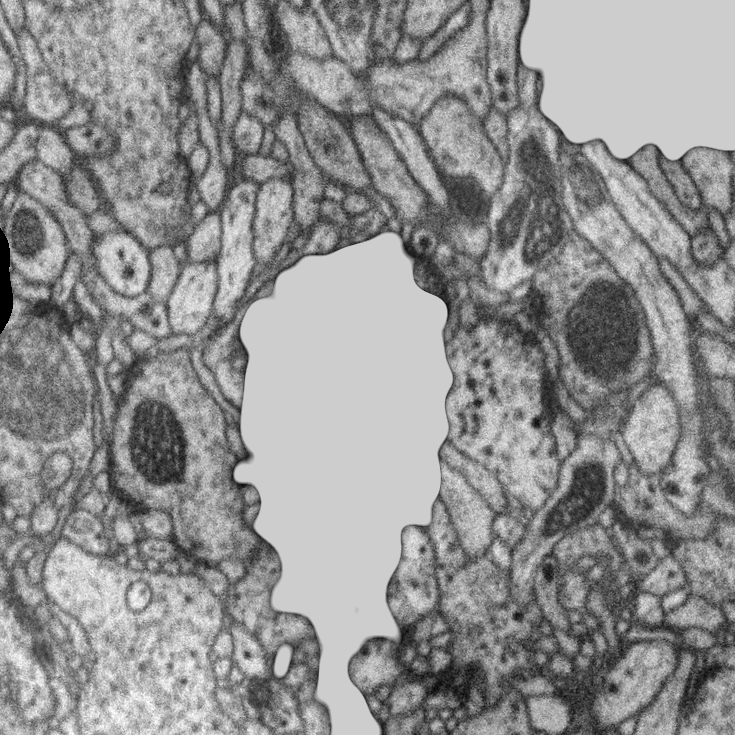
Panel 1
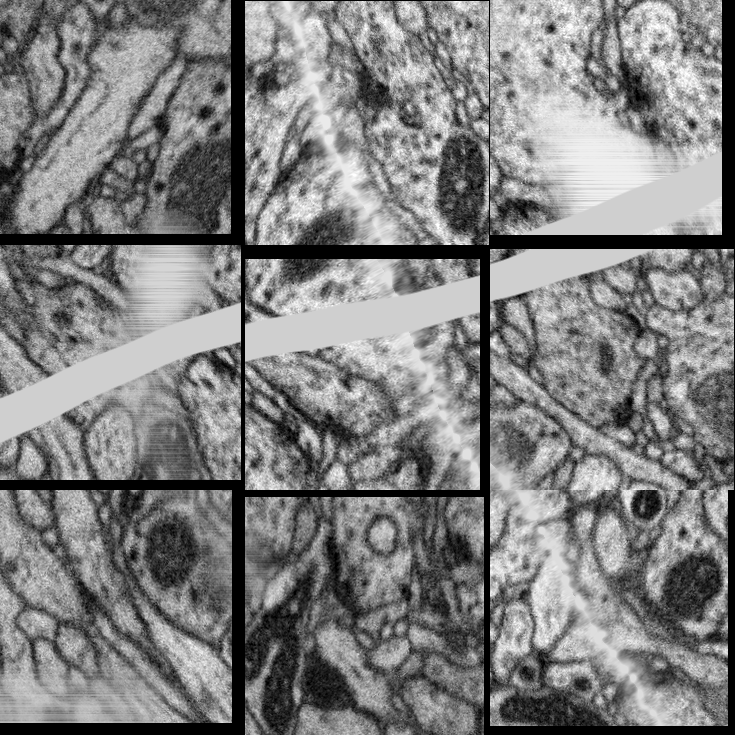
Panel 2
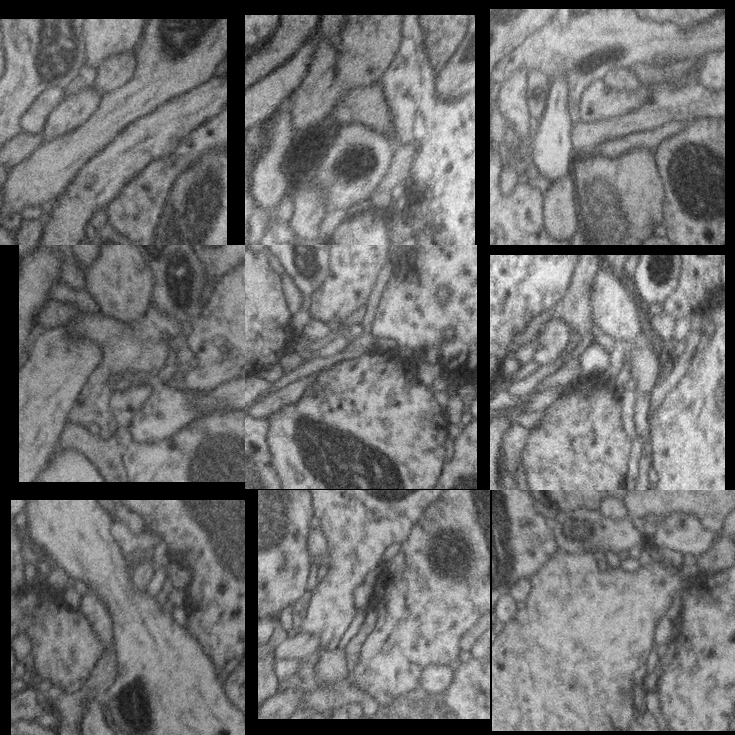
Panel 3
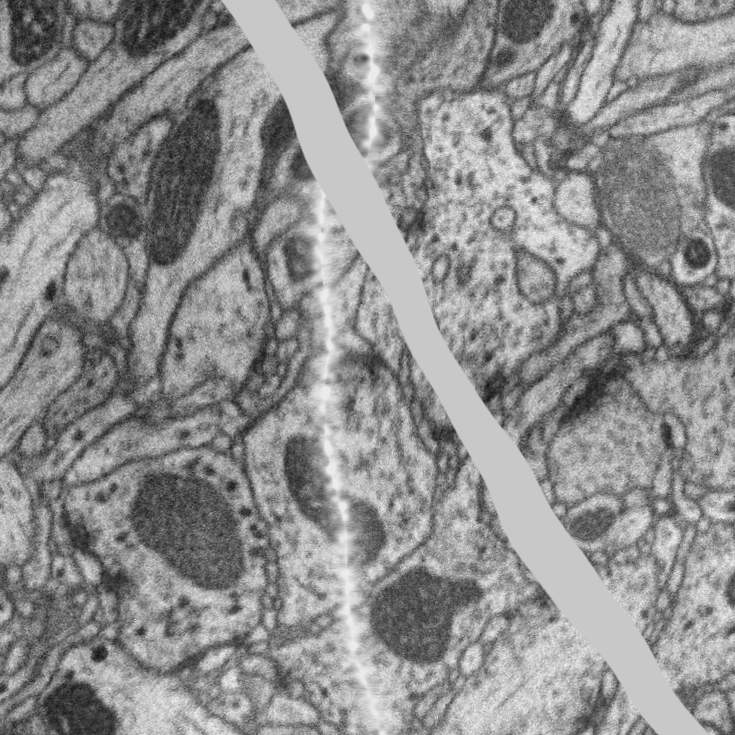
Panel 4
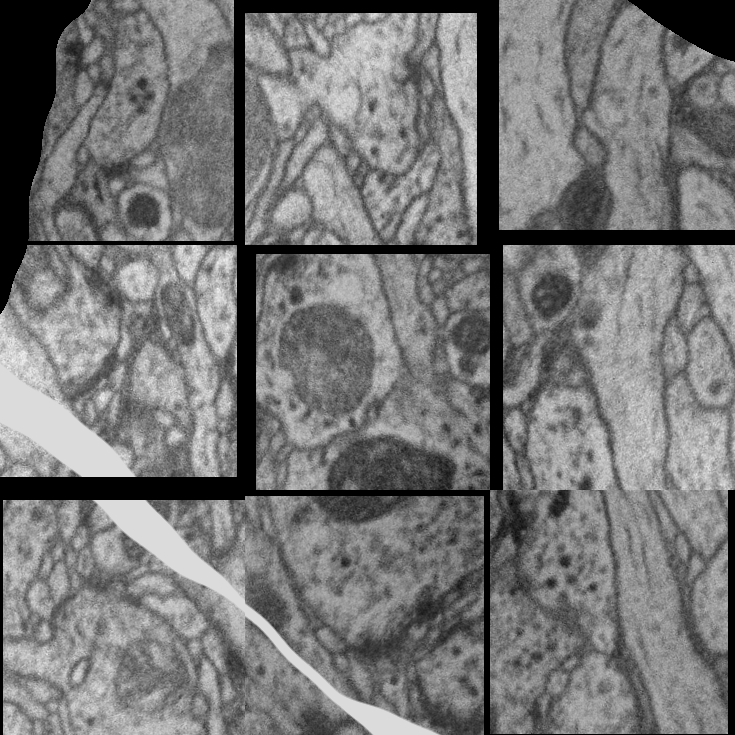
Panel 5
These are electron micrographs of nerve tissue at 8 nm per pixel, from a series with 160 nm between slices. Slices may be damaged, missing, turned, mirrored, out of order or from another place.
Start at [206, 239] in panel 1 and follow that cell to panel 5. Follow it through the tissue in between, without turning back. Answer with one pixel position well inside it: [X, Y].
[293, 208]

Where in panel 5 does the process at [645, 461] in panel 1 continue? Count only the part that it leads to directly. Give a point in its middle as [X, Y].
[714, 381]

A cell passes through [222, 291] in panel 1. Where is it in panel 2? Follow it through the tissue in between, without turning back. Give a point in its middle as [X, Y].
[550, 605]

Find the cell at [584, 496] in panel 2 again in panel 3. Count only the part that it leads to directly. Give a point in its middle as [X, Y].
[614, 310]

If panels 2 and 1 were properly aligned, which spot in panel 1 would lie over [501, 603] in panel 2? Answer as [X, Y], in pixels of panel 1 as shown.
[291, 216]

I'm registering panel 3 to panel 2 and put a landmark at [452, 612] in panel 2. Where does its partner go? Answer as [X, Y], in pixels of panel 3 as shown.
[450, 188]

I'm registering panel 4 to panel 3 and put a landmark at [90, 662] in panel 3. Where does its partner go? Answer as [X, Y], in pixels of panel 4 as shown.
[25, 665]

